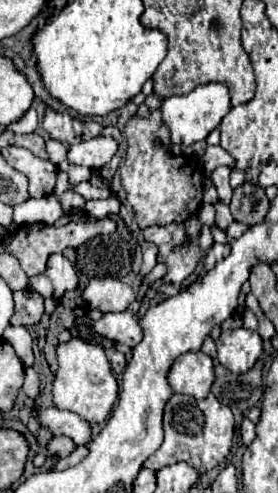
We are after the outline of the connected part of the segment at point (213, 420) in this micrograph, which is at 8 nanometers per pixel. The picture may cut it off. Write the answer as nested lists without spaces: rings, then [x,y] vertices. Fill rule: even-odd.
[[[171,395],[171,399],[165,405],[165,417],[163,417],[163,429],[165,429],[165,441],[163,445],[145,461],[145,467],[149,469],[161,469],[179,461],[185,461],[193,465],[199,473],[207,473],[217,465],[223,465],[227,461],[233,433],[235,433],[235,421],[229,407],[221,405],[215,395],[207,395],[205,399],[197,401],[189,395]]]

